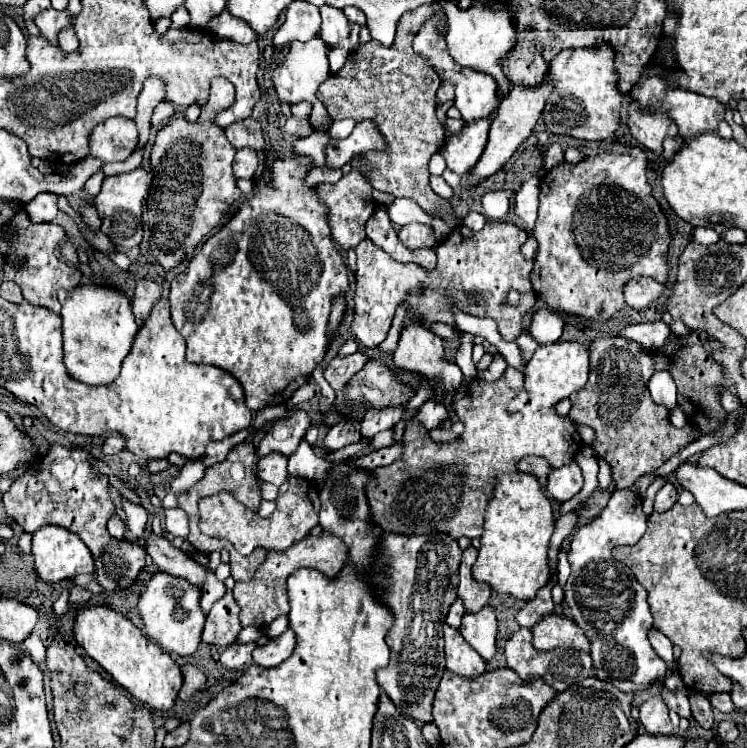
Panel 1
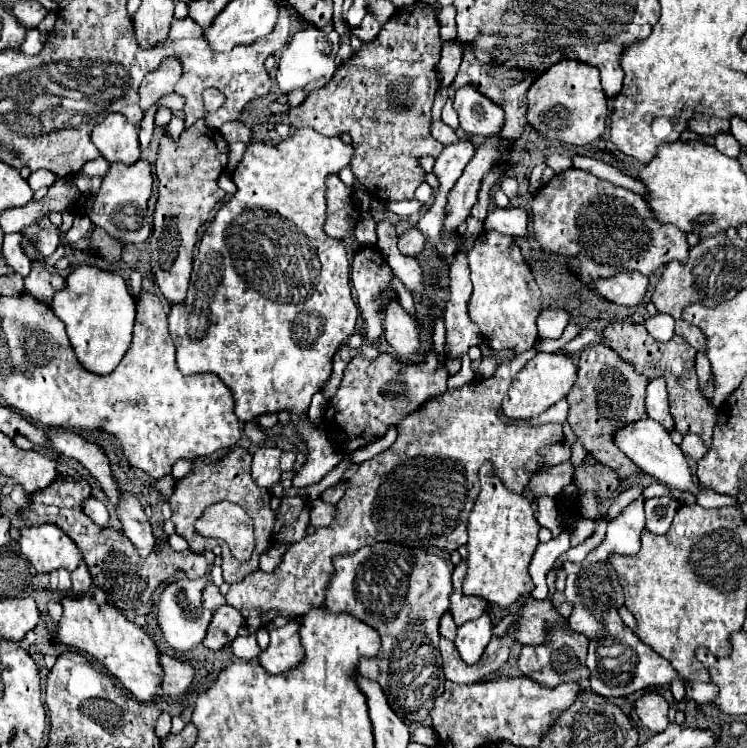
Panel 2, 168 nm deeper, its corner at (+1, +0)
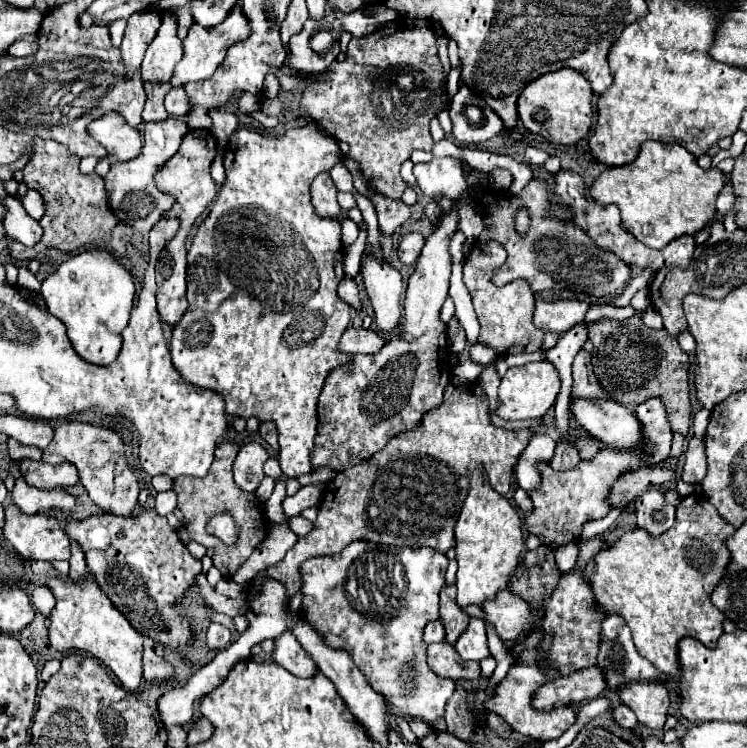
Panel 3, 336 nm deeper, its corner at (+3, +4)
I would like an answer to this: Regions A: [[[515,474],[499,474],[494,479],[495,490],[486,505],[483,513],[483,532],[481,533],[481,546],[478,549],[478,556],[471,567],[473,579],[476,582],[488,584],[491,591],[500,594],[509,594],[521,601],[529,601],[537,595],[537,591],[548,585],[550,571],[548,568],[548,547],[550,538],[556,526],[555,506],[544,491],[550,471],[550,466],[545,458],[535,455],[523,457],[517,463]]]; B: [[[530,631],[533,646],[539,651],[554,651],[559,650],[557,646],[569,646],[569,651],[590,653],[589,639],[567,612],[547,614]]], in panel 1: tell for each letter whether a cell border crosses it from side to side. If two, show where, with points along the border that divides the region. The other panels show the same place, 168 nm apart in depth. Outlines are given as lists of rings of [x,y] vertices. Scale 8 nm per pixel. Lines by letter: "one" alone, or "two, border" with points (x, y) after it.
A: two, border (519, 472), (530, 473), (543, 487)
B: one

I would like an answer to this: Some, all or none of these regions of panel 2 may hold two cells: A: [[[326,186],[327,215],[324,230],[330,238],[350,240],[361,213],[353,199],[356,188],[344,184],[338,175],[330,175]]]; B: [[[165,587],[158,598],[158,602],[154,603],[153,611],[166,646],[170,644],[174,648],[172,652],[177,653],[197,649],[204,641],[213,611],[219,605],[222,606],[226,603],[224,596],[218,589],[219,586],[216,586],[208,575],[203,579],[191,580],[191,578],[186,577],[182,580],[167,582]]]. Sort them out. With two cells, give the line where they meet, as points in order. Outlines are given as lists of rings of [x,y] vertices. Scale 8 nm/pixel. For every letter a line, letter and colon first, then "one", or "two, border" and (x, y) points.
A: one
B: two, border (206, 578), (201, 591), (200, 601), (204, 607), (212, 611)

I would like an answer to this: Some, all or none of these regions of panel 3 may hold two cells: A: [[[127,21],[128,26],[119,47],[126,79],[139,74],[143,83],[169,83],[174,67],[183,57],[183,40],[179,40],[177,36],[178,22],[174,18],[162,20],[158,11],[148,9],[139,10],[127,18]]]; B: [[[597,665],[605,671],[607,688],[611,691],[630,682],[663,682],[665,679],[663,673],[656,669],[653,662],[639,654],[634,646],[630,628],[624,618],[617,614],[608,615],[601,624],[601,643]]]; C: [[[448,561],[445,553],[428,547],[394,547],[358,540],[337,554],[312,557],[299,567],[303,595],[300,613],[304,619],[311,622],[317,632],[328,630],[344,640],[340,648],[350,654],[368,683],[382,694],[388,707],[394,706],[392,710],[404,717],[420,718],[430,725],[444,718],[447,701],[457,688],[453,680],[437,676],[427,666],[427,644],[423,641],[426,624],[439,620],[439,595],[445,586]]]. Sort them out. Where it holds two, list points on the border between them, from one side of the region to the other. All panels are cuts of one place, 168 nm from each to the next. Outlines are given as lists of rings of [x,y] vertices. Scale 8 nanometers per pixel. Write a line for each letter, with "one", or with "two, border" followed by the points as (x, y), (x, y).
A: two, border (162, 20), (143, 54), (139, 74)
B: one
C: one

